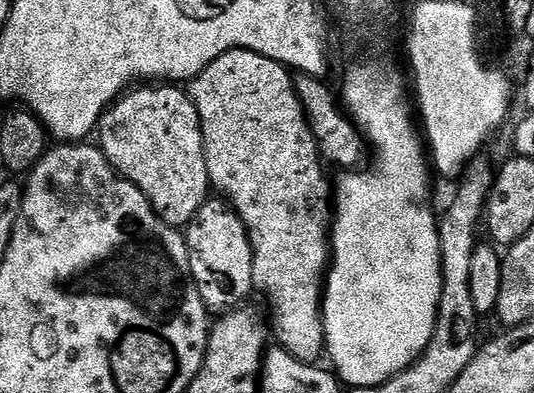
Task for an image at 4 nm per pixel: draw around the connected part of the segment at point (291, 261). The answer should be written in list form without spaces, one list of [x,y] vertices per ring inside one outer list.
[[[233,49],[220,55],[193,81],[189,82],[188,92],[194,101],[196,111],[200,115],[202,124],[202,138],[204,139],[204,159],[208,163],[208,175],[215,194],[221,195],[229,201],[230,206],[240,215],[244,227],[248,231],[250,246],[254,252],[252,271],[254,272],[254,288],[266,296],[270,304],[268,325],[272,330],[277,344],[284,351],[288,351],[296,359],[309,365],[318,365],[326,353],[326,328],[322,322],[322,299],[324,296],[324,282],[328,276],[328,266],[332,260],[332,181],[326,178],[324,160],[318,153],[316,139],[305,119],[304,107],[295,93],[295,78],[286,66],[268,59],[251,49]]]

